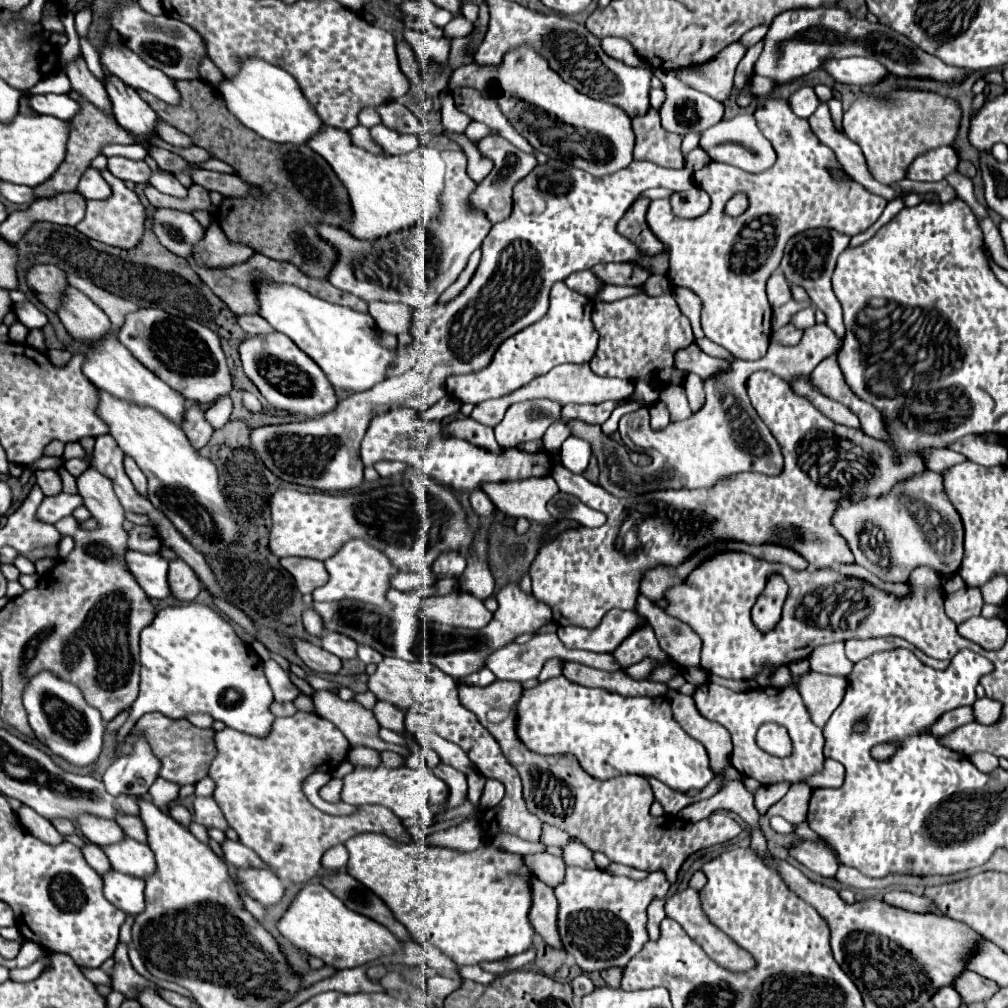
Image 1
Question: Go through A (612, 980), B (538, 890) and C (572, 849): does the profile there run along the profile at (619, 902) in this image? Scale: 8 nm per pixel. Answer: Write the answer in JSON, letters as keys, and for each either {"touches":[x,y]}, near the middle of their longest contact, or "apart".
{"A":{"touches":[610,967]},"B":{"touches":[557,920]},"C":{"touches":[581,867]}}

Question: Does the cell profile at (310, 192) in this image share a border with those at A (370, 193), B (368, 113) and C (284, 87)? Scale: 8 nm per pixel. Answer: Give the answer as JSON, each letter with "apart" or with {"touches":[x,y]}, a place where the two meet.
{"A":{"touches":[339,179]},"B":"apart","C":{"touches":[251,128]}}

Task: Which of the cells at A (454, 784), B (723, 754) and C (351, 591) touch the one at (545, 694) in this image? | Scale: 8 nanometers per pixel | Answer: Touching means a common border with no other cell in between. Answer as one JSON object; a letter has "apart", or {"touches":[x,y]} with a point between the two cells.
{"A":"apart","B":{"touches":[690,735]},"C":"apart"}

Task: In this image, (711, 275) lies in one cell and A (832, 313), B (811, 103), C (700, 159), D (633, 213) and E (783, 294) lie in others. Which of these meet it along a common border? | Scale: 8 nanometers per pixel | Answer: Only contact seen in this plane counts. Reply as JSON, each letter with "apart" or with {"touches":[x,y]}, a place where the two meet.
{"A":{"touches":[805,231]},"B":{"touches":[794,111]},"C":{"touches":[702,167]},"D":{"touches":[650,229]},"E":{"touches":[766,291]}}

